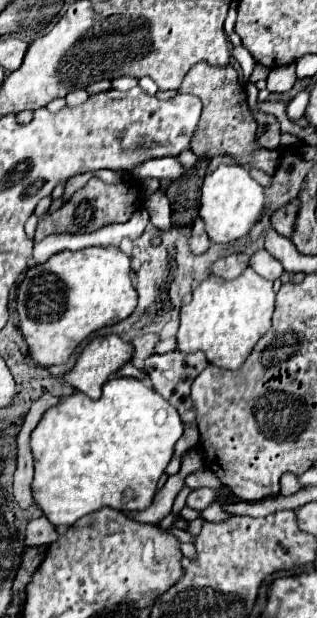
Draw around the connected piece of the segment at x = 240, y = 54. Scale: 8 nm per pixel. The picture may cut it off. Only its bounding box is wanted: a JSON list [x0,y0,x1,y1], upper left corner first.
[232,45,256,81]

